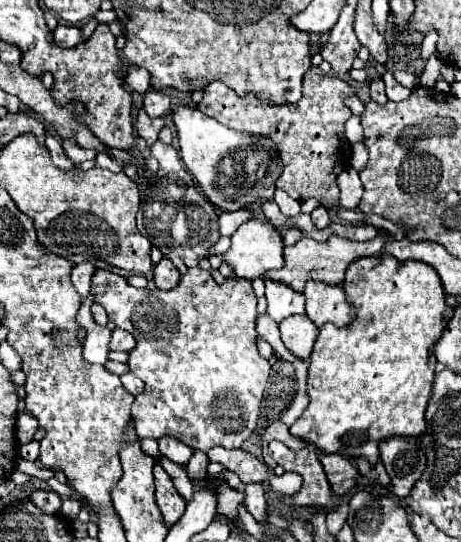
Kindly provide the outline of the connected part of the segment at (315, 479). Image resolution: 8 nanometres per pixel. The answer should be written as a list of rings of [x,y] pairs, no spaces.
[[[279,441],[269,443],[269,455],[285,469],[303,477],[301,489],[293,495],[291,507],[319,507],[331,511],[335,507],[335,495],[323,473],[317,451],[307,445],[301,451],[291,451]]]

